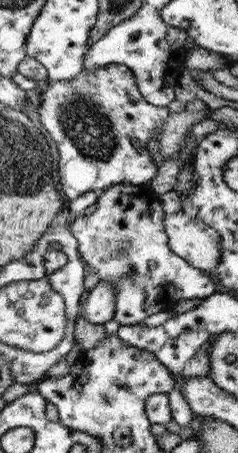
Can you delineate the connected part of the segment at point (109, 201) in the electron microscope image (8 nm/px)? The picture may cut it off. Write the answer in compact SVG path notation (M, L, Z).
M114 184L99 193L97 208L91 215L79 216L70 224L82 261L93 269L99 281L112 283L116 291L113 320L121 326L140 324L154 313L173 310L180 299L202 300L217 291L210 275L196 269L171 250L170 236L163 226L166 214L162 207L159 195L148 184Z

